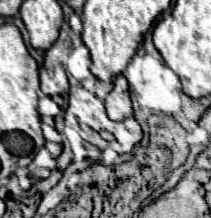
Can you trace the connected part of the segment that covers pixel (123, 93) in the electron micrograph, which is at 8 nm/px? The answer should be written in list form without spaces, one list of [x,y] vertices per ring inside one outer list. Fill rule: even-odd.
[[[118,75],[114,79],[114,89],[106,97],[106,113],[112,121],[122,121],[126,117],[132,117],[132,101],[128,93],[128,81]]]

